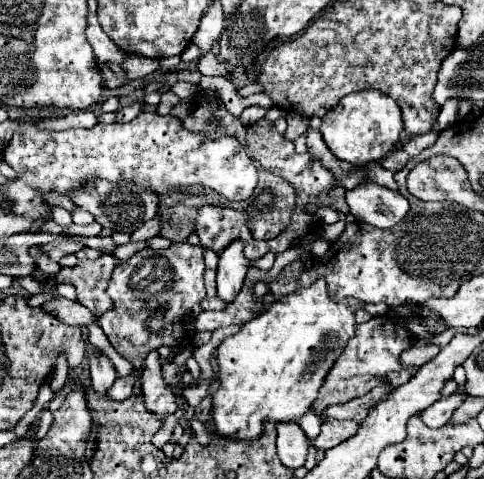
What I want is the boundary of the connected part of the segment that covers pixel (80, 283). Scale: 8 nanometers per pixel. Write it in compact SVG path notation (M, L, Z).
M110 253L94 261L84 259L72 269L60 269L58 283L72 283L78 293L78 303L100 317L108 309L112 309L112 301L108 301L106 295L106 285L116 265L118 261Z

